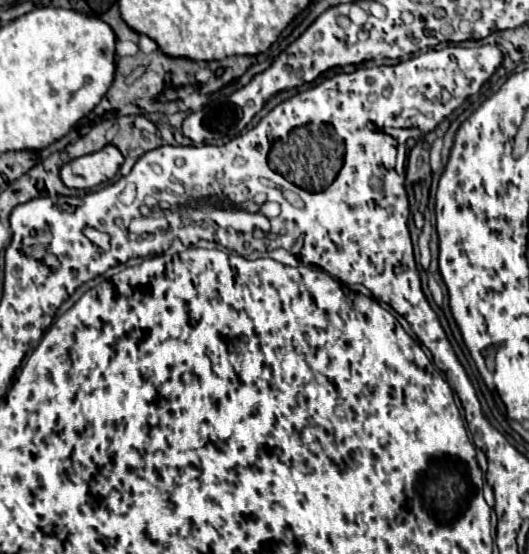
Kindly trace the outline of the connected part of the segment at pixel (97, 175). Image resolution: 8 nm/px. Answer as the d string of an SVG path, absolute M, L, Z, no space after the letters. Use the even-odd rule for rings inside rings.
M106 145L96 153L88 153L68 161L60 169L60 177L66 187L92 189L100 183L110 181L118 173L122 163L124 163L122 153L114 145Z

